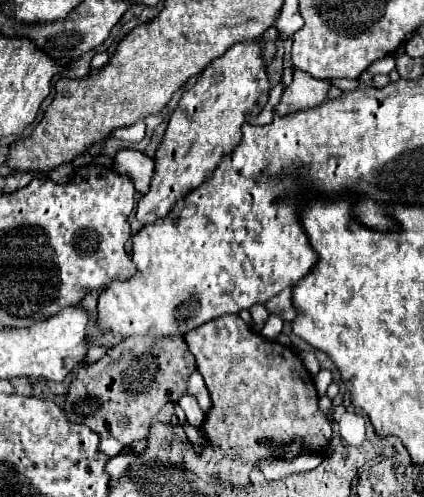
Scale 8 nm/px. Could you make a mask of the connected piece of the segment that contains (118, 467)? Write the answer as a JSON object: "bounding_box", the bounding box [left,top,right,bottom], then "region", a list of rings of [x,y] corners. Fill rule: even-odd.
{"bounding_box":[105,454,133,480],"region":[[[119,454],[115,458],[109,458],[105,464],[105,472],[111,480],[117,480],[121,474],[125,474],[127,466],[133,462],[133,454]]]}

